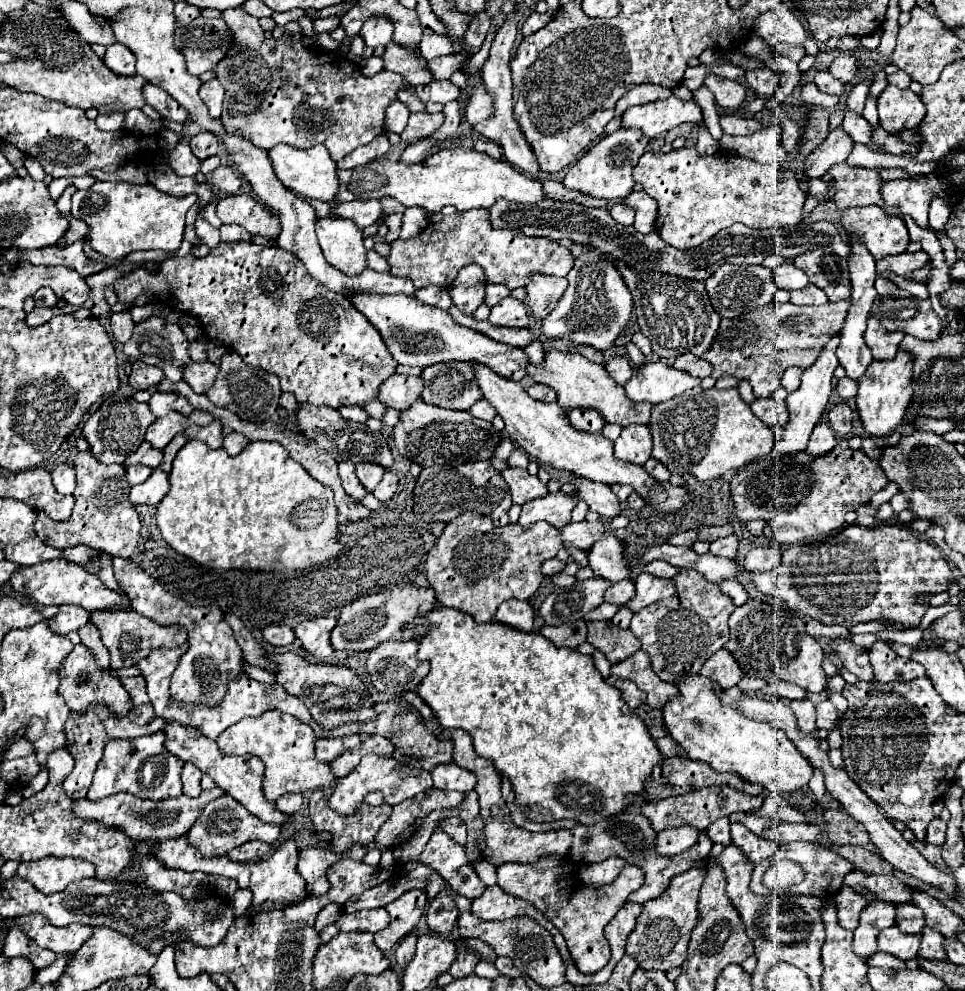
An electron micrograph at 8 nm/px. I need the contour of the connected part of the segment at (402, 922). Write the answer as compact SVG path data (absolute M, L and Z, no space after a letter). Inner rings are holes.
M409 891L409 893L403 893L389 907L385 907L391 915L391 921L381 933L375 933L375 945L383 953L393 949L403 935L411 933L417 927L425 905L427 905L427 895L425 893Z

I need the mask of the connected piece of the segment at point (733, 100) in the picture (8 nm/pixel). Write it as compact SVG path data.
M709 75L705 79L705 85L709 85L709 89L715 93L717 105L725 109L739 109L747 97L747 87L739 81Z

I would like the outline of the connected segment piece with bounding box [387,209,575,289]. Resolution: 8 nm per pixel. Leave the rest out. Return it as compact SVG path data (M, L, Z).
M473 209L445 217L439 223L431 223L415 239L393 241L387 261L391 265L391 273L397 277L409 277L415 289L431 283L449 287L453 283L453 277L457 277L457 273L469 263L477 263L485 269L487 283L501 283L509 289L517 289L525 287L529 275L533 273L565 277L573 269L575 259L569 249L559 245L557 241L525 237L523 233L509 229L493 229L489 223L489 211Z

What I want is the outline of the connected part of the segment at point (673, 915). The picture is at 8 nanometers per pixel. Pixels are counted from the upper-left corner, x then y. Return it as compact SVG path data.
M689 869L671 879L667 891L657 899L643 903L643 913L637 919L633 933L627 939L627 955L631 955L641 969L671 971L687 957L689 935L697 925L699 889L705 879L705 869Z

